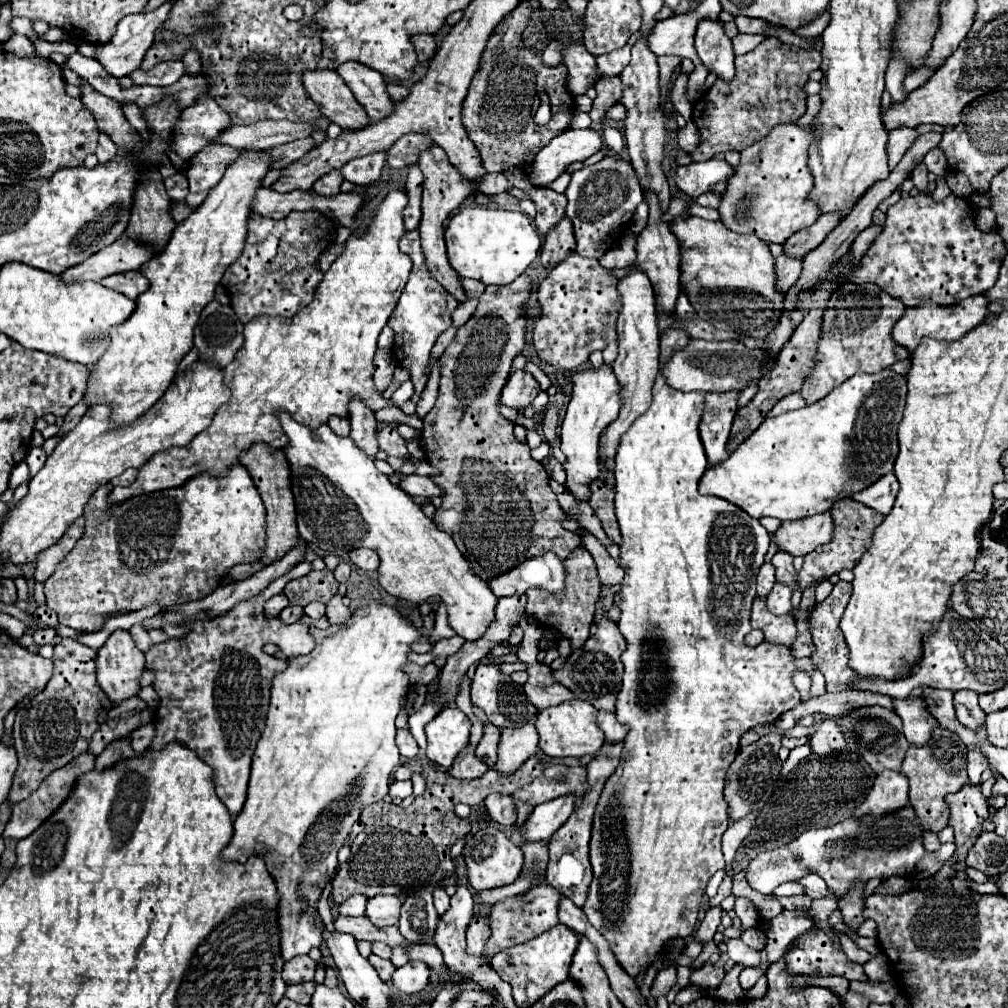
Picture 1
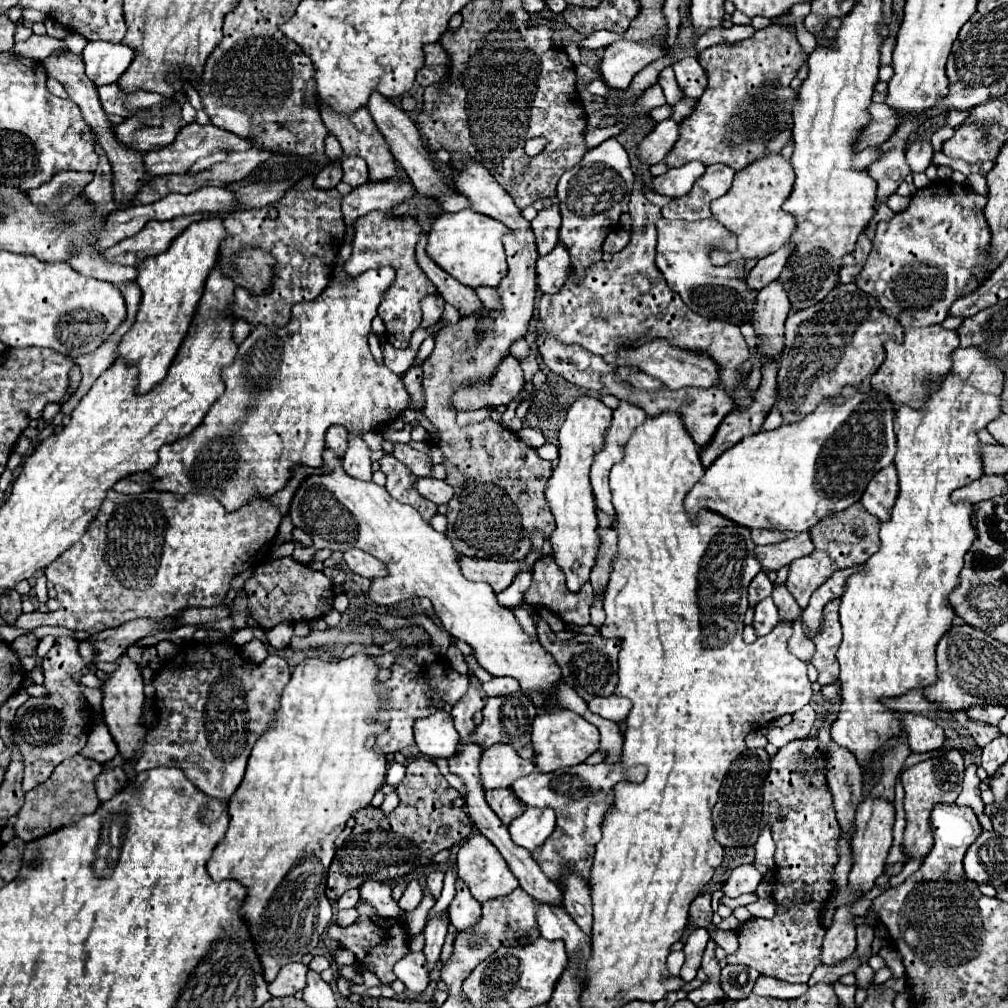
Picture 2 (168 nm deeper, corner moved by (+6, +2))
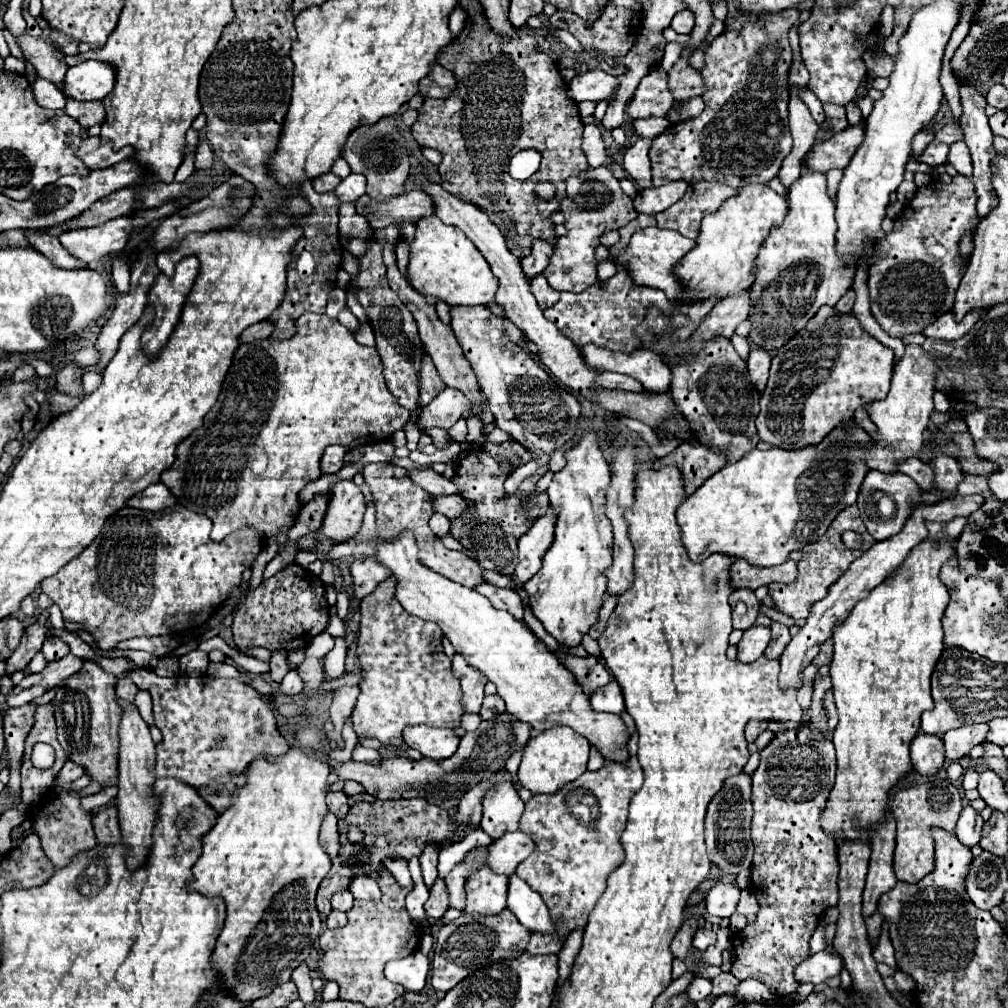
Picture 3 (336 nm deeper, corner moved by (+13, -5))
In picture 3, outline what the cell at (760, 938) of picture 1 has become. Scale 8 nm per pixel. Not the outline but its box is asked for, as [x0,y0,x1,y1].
[730,727,838,995]

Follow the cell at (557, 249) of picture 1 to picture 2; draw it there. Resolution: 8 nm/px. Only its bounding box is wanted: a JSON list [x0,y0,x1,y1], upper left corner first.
[537,244,571,294]

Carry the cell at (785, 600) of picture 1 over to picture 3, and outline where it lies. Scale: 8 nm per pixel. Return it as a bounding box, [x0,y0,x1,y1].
[738,625,770,663]

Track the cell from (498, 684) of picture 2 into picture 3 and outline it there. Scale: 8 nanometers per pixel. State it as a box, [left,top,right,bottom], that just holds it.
[480,695,506,719]

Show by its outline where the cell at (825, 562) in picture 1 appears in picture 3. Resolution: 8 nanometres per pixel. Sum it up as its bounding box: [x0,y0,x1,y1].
[768,505,876,619]

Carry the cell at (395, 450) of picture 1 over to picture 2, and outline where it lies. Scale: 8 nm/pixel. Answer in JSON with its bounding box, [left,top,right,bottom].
[393,444,433,478]

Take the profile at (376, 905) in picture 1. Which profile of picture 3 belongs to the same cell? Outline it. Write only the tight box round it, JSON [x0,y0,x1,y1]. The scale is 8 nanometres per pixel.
[350,875,382,901]

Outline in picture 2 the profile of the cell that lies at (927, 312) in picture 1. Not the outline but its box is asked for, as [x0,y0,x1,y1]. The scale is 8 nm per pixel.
[871,326,959,410]

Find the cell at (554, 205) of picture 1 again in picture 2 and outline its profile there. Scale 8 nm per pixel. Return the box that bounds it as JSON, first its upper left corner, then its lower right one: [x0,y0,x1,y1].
[531,206,561,256]

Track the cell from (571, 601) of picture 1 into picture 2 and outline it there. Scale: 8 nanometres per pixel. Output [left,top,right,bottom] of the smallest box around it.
[525,556,593,624]

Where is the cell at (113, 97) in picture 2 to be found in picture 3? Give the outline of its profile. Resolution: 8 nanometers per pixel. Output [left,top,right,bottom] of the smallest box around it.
[66,99,106,127]

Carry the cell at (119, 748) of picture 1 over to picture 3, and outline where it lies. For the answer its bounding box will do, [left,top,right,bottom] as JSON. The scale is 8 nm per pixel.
[92,805,122,843]

